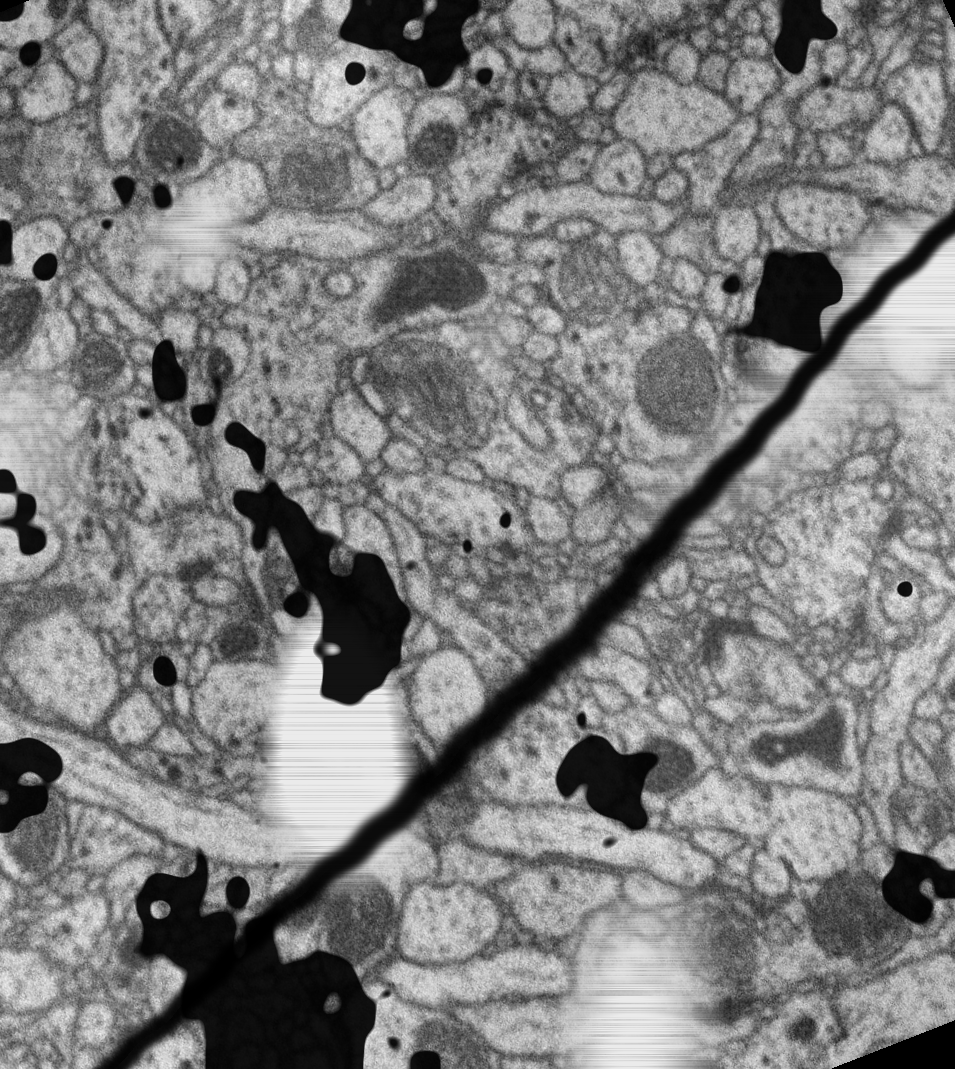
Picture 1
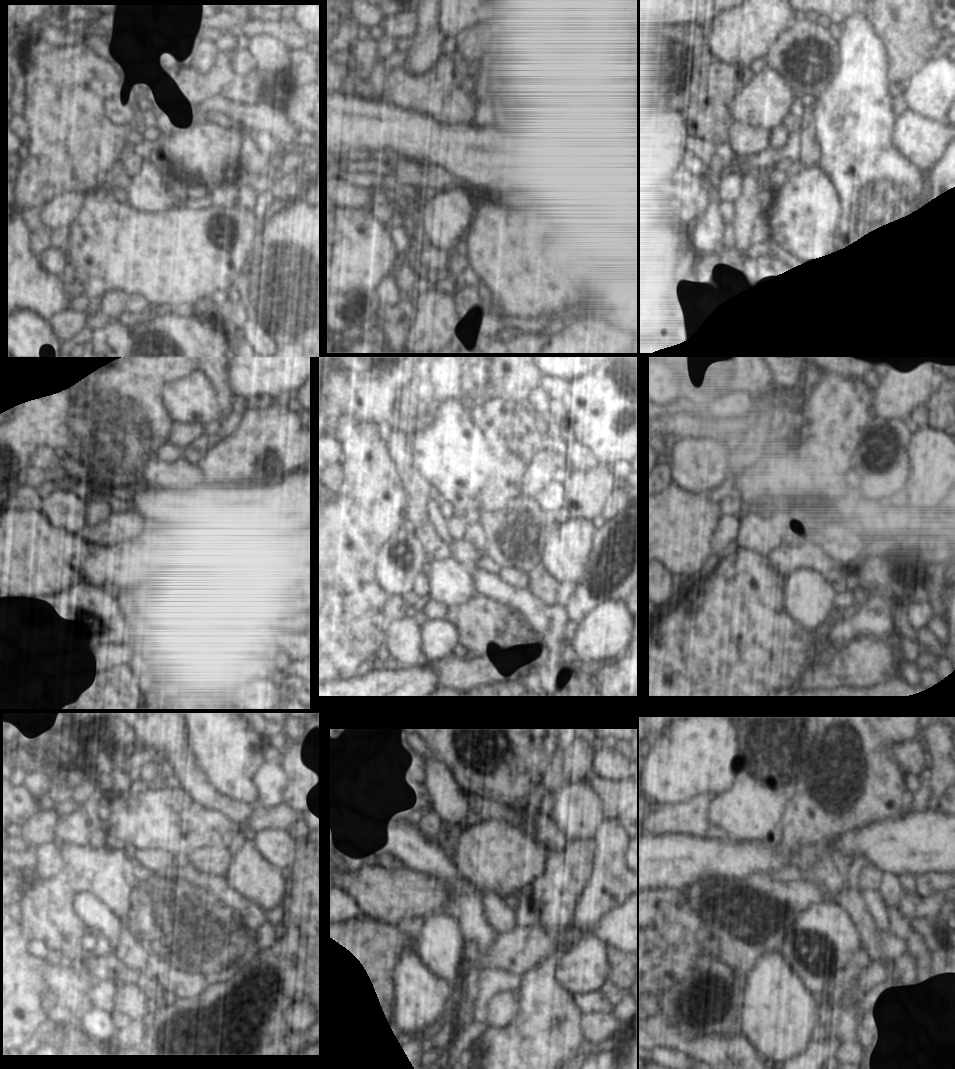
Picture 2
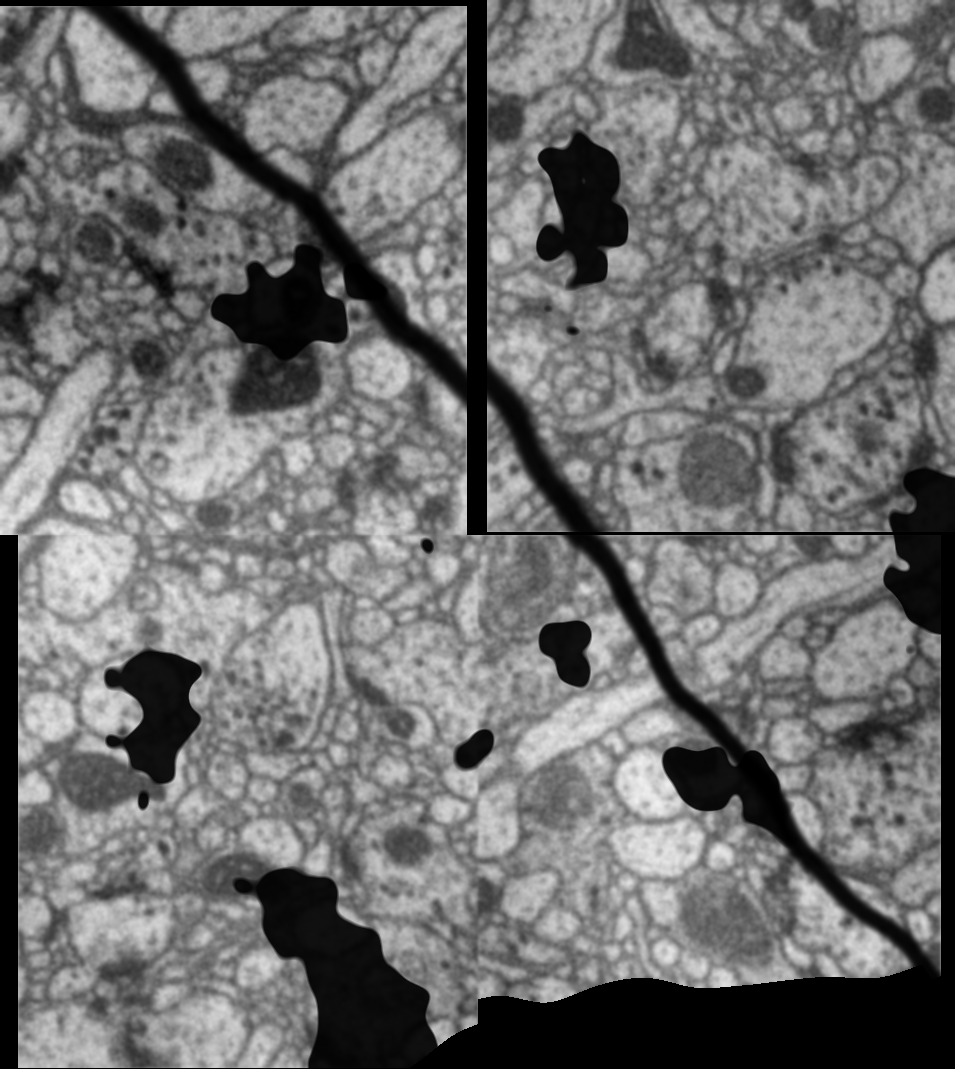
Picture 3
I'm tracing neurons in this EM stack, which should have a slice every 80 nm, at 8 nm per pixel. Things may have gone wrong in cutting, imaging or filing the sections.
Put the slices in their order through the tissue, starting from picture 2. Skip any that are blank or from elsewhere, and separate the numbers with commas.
2, 1, 3

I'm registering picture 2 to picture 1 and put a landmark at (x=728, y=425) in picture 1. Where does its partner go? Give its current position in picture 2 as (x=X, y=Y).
(x=232, y=261)

